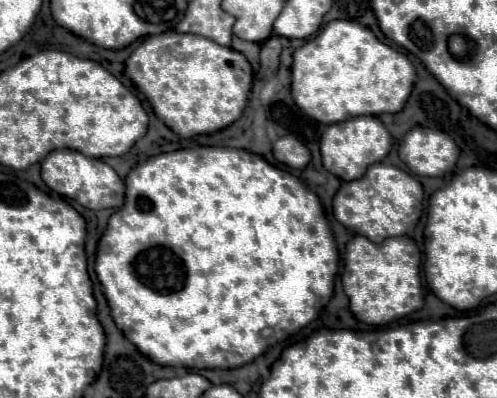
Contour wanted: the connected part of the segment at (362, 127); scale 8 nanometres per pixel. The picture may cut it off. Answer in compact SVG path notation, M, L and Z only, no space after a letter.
M357 116L339 124L327 126L321 136L321 158L325 170L341 180L357 180L367 166L381 162L391 150L391 134L377 116Z

